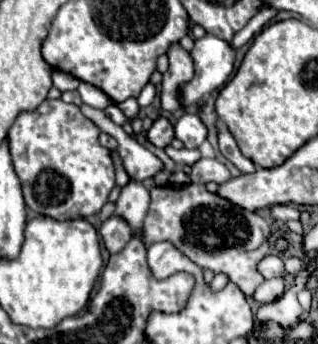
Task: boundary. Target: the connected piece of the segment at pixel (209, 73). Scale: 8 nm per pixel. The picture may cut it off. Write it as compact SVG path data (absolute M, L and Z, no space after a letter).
M205 35L203 39L195 39L191 57L195 61L195 75L179 87L177 99L181 107L199 103L205 95L223 87L233 71L235 49L215 35Z

